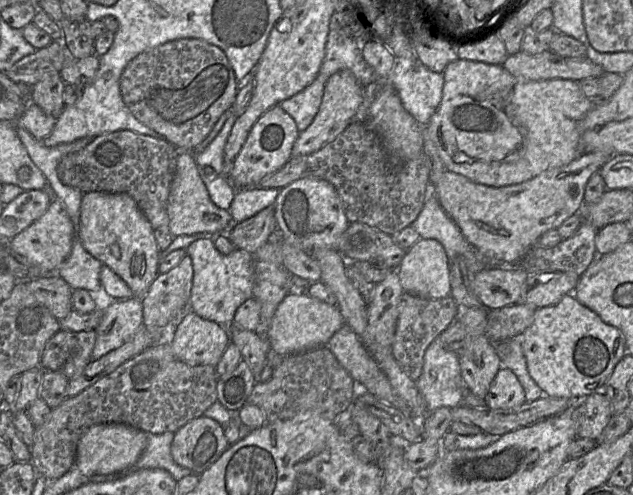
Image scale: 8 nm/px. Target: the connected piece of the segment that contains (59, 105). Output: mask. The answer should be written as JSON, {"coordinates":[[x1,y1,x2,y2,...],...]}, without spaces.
{"coordinates":[[49,71,32,86,31,100,57,119,66,106,63,99,65,85,58,71]]}

